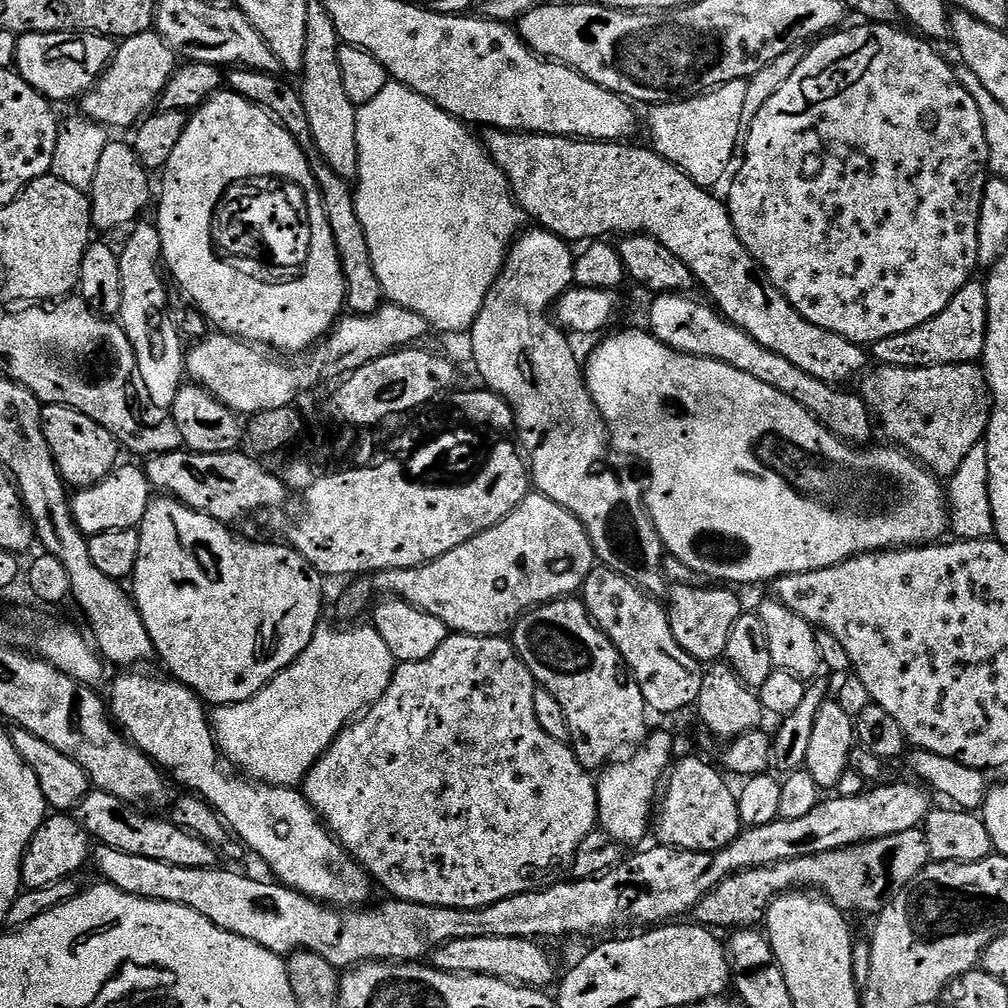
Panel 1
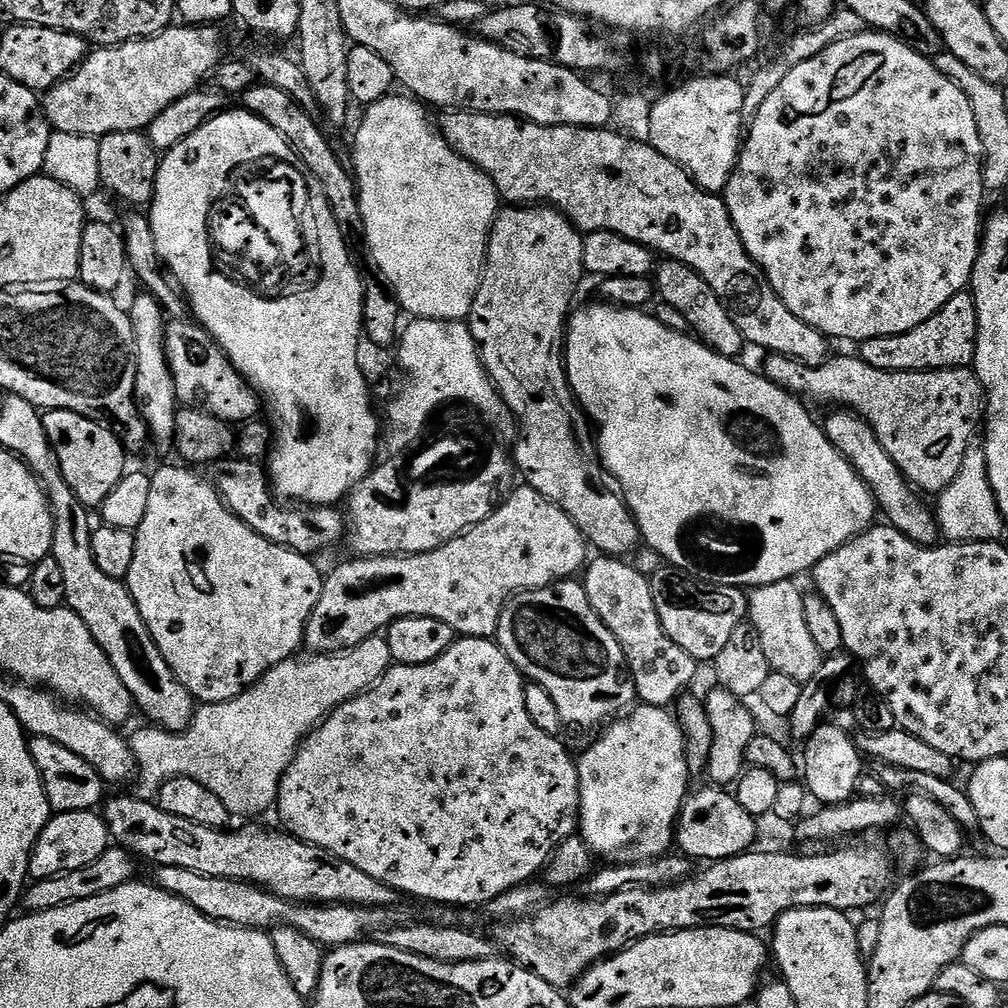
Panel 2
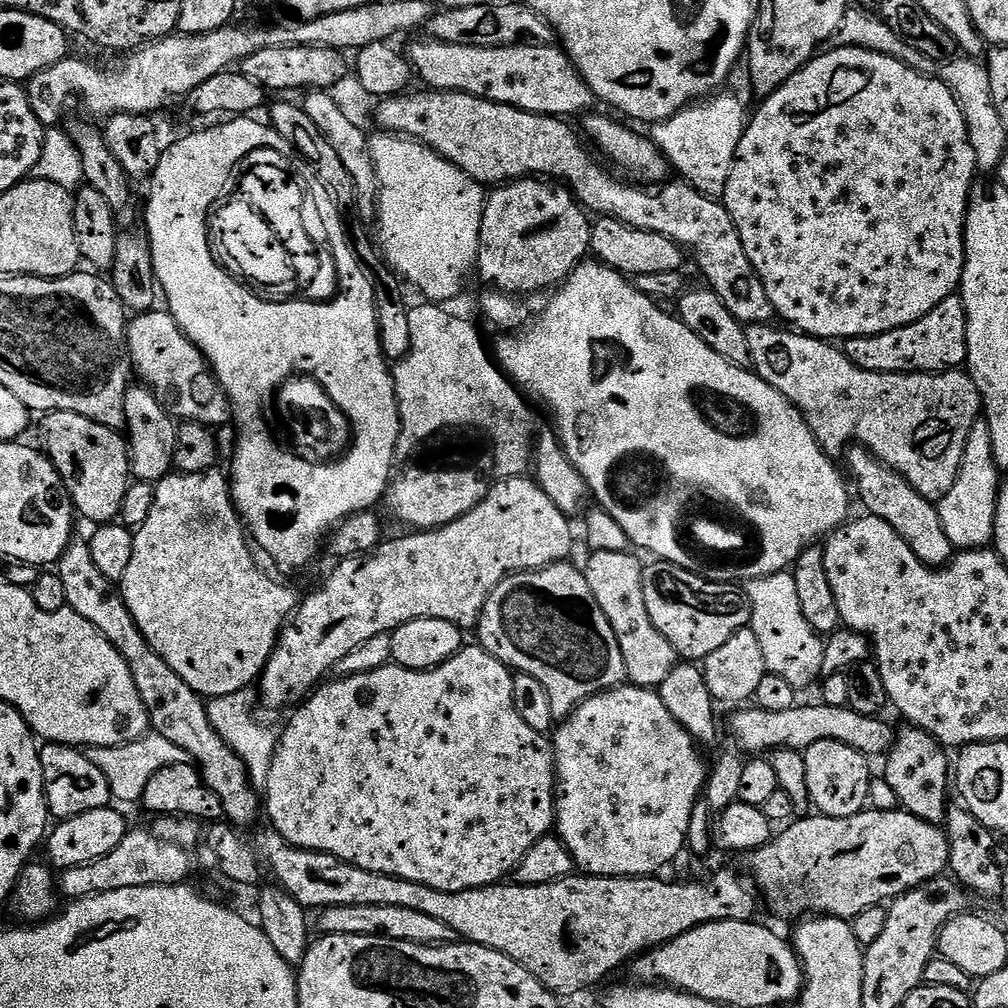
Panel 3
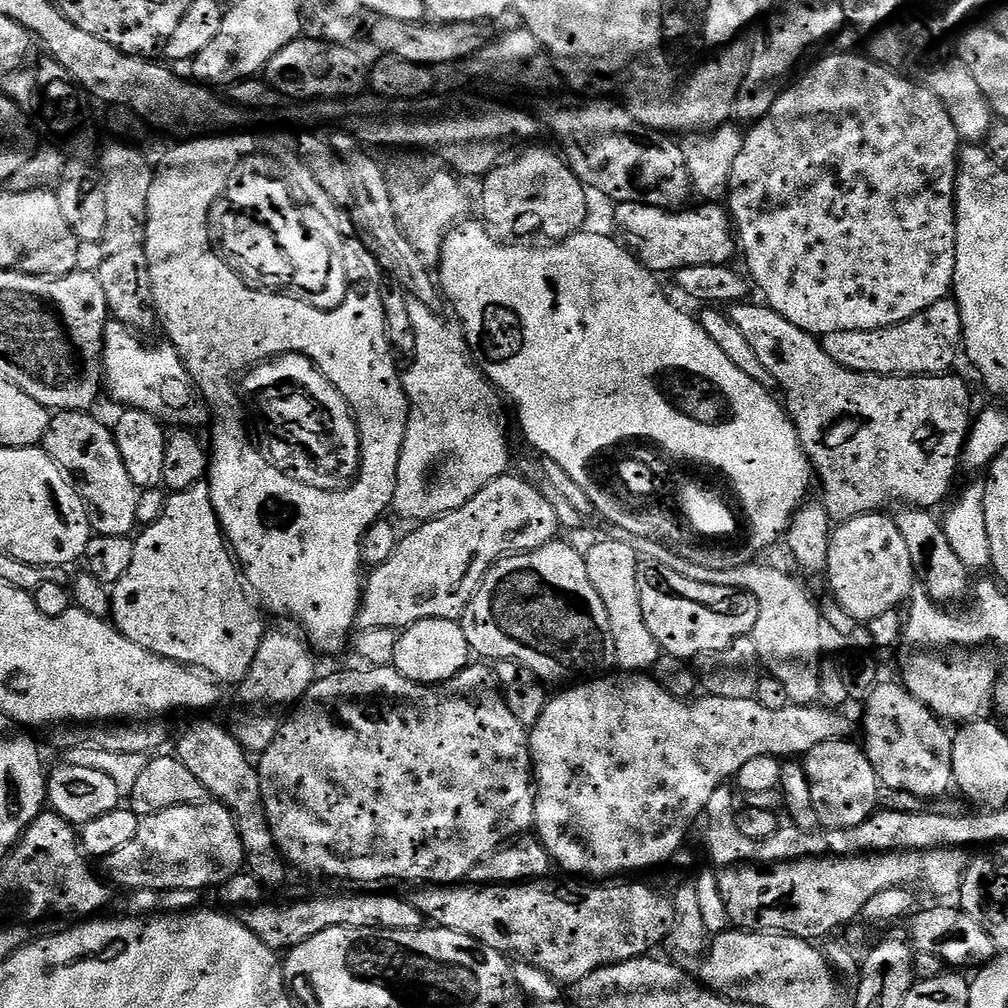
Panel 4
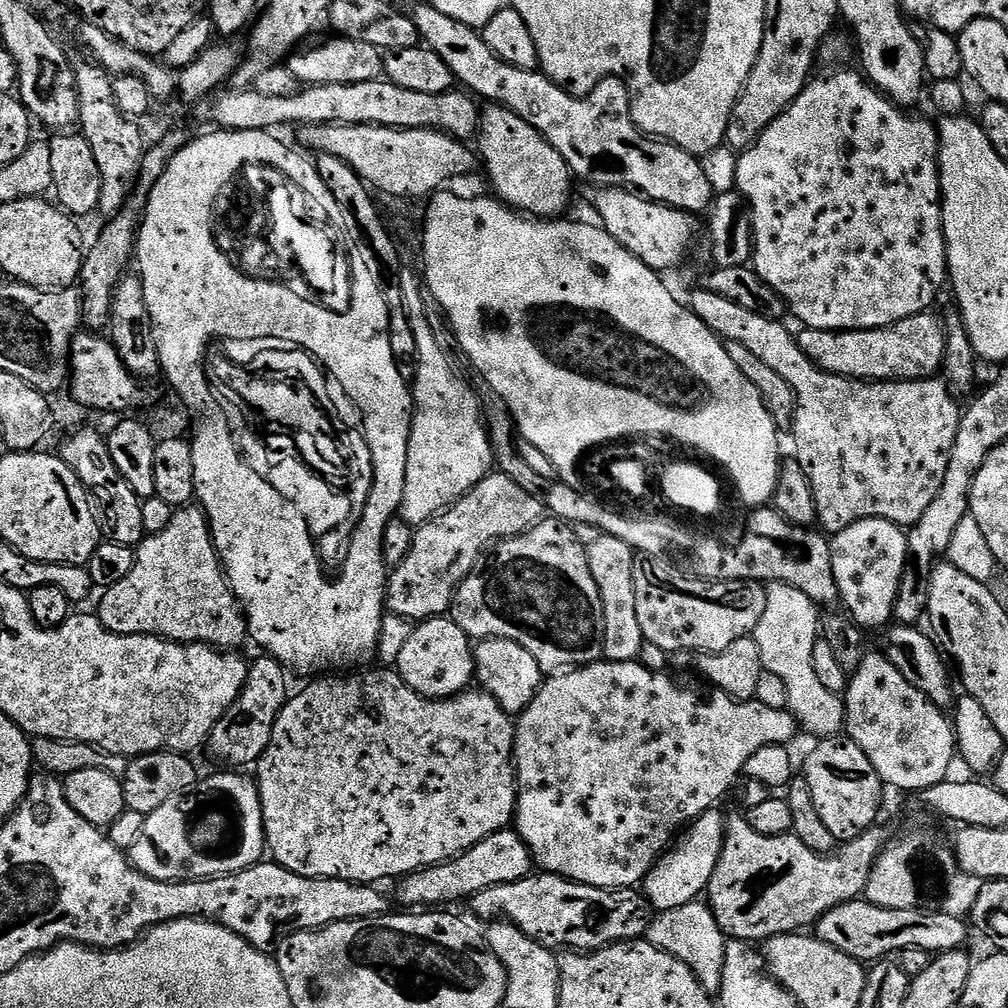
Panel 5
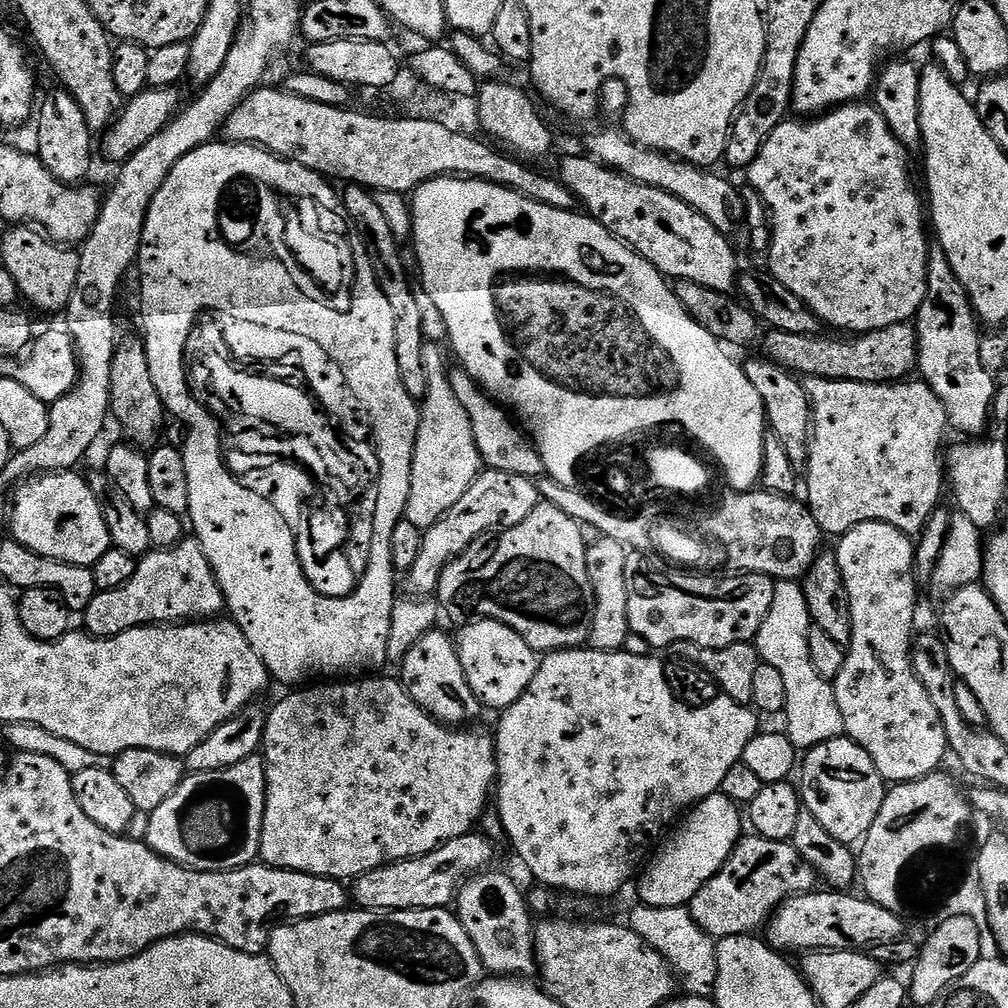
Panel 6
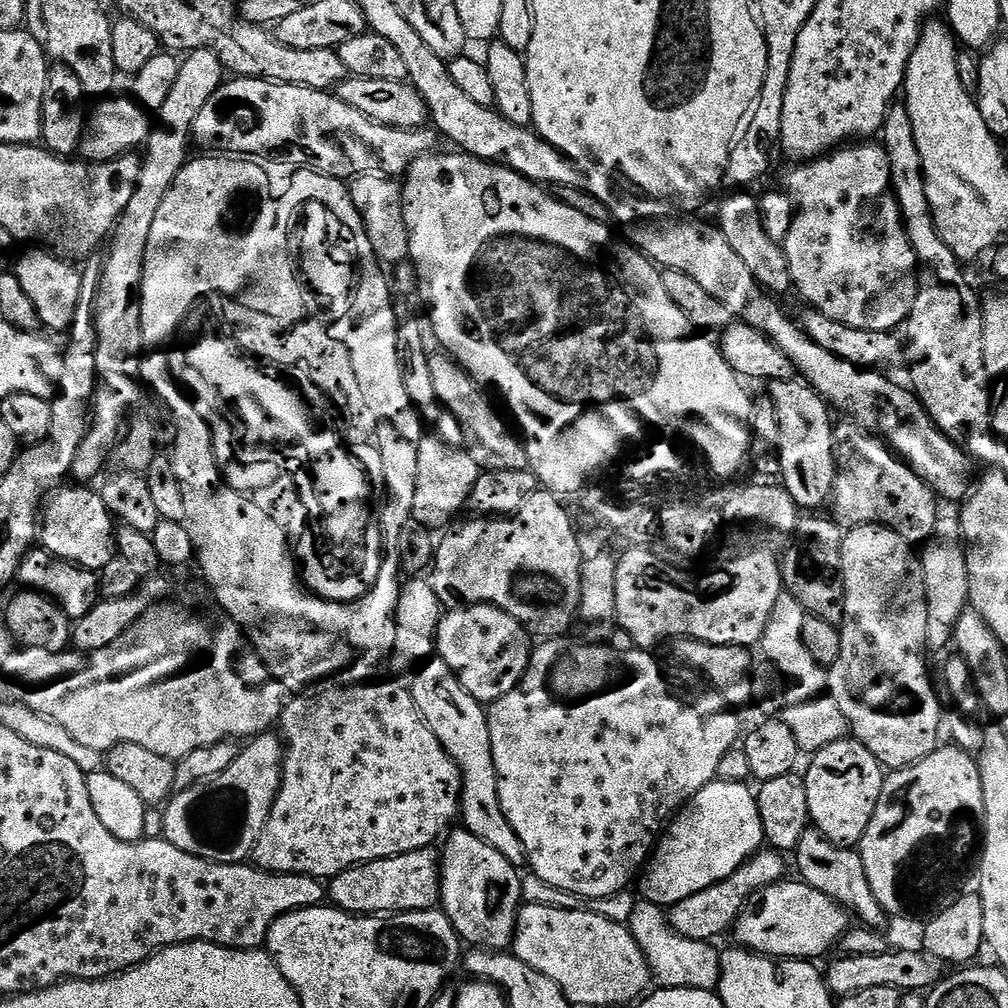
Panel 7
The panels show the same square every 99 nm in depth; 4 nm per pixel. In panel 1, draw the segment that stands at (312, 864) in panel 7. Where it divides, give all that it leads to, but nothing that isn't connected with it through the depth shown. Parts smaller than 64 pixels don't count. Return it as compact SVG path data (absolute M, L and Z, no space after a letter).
M450 634L430 654L418 662L397 663L386 694L367 712L336 735L336 741L308 772L302 791L308 805L320 816L337 842L364 867L365 872L388 891L389 897L439 908L481 908L502 898L534 892L569 875L574 854L586 834L597 831L600 807L593 773L580 765L575 751L565 741L550 738L534 715L534 694L538 685L530 670L516 655L511 639L504 636L461 636Z

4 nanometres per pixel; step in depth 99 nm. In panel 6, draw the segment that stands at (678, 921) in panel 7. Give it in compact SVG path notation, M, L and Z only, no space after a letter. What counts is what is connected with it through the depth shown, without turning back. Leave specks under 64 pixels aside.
M755 834L745 835L736 843L730 858L698 890L690 911L694 922L709 936L759 933L772 918L772 913L792 896L802 896L817 887L818 877L811 866L804 863L798 850L786 840L767 840Z

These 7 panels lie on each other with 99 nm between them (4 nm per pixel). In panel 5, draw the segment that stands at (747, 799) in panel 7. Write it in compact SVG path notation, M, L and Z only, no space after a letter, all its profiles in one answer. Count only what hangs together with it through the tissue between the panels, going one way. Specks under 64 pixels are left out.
M720 810L703 812L687 825L675 837L671 847L656 859L654 866L644 875L642 895L657 913L695 901L707 889L724 845L725 831L725 813L720 813Z

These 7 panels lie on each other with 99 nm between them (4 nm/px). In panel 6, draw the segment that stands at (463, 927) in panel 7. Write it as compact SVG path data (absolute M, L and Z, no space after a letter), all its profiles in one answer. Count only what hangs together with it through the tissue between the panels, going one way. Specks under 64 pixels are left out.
M485 870L467 880L454 901L454 911L466 934L470 934L470 942L474 942L485 973L509 978L535 977L538 965L534 913L519 886L506 873L492 871Z

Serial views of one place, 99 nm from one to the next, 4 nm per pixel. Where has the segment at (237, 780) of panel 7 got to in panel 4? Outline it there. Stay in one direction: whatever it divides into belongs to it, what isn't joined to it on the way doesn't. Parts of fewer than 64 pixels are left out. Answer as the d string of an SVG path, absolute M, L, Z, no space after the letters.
M219 802L183 804L143 817L133 840L112 855L103 857L102 864L103 875L117 889L132 888L157 894L215 889L231 876L241 875L245 867L244 847L236 820L232 811Z

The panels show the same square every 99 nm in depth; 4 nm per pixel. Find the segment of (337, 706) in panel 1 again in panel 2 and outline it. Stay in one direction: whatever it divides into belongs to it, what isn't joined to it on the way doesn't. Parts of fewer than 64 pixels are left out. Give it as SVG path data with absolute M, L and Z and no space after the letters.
M380 634L347 652L308 654L305 657L305 660L283 660L271 668L257 684L250 685L242 694L226 702L200 704L192 716L192 725L182 732L168 732L157 726L138 729L130 736L130 747L136 759L135 796L140 800L155 801L160 787L167 780L175 776L189 776L194 778L194 782L202 782L210 794L218 794L233 817L260 816L267 808L271 809L276 803L282 778L290 762L294 762L296 750L304 737L309 736L337 706L352 700L381 680L394 663L388 641Z

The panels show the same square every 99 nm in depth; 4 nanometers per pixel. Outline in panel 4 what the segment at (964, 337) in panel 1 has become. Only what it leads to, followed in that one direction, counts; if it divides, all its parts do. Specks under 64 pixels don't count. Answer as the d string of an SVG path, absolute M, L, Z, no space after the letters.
M955 299L940 300L922 314L901 324L886 326L878 330L838 330L838 334L826 334L822 338L824 350L838 366L871 376L939 376L947 373L948 368L962 352L962 314Z

